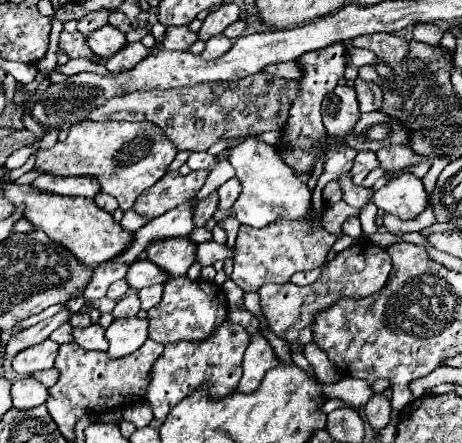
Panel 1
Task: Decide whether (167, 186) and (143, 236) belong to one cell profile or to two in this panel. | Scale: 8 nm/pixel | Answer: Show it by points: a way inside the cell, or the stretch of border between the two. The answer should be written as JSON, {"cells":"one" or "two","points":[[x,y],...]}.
{"cells":"two","points":[[149,220],[161,217],[170,209],[180,205],[180,203],[194,198]]}

